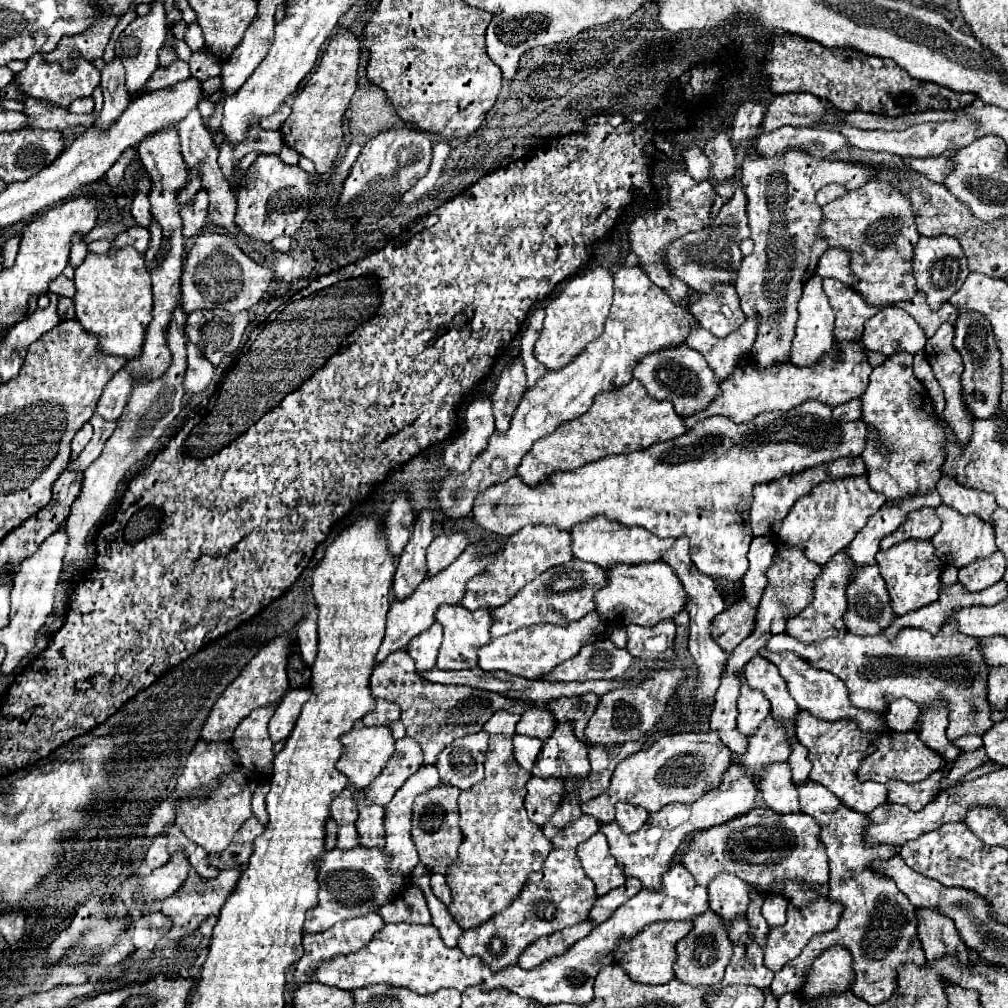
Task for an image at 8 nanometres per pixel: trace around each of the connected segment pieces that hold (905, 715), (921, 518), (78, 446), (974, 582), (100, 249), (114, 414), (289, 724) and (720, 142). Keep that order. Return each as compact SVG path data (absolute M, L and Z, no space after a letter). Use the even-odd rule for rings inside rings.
M900 698L890 704L886 724L892 732L910 732L918 716L920 716L920 708L916 708L916 704L912 704L910 700Z
M920 508L920 510L914 510L896 532L886 536L880 542L880 548L888 550L888 548L892 548L898 542L914 540L914 538L918 538L918 540L932 540L932 536L938 530L940 530L940 520L938 520L934 508Z
M84 424L84 426L76 432L76 436L74 436L74 440L72 440L72 456L78 456L78 454L82 452L82 448L90 442L90 438L92 438L92 426L90 426L90 424Z
M994 552L992 556L984 558L984 560L976 560L976 562L968 564L968 568L960 568L958 580L970 592L978 592L978 590L984 590L984 588L1000 582L1004 576L1004 570L1006 570L1006 560L1004 560L1002 552Z
M116 236L94 240L94 242L90 242L90 244L88 244L88 250L90 250L90 252L96 252L96 254L106 254L106 252L110 250L110 246L112 246L112 240L114 240L114 238L116 238Z
M122 368L106 386L104 386L104 394L98 402L96 414L100 414L106 420L118 420L124 406L128 404L128 398L132 394L132 384L134 384L134 376L132 372L128 372L126 368Z
M294 688L282 698L282 702L276 708L276 712L270 720L270 726L268 726L272 742L282 742L290 736L290 732L296 726L296 720L300 716L302 704L308 700L310 692L312 692L310 688Z
M716 132L704 146L706 156L710 158L710 172L716 180L724 180L734 176L736 172L736 152L730 144L730 136L726 132Z

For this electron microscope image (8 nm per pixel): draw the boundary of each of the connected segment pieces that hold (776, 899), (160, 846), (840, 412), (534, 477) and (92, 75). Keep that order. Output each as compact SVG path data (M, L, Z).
M768 894L762 906L762 916L766 918L768 926L782 926L786 922L786 906L788 906L788 900L784 896Z
M156 838L156 840L152 842L152 846L148 848L146 856L144 856L146 866L154 870L154 868L164 866L168 860L170 860L170 854L168 854L168 850L166 850L166 838Z
M854 398L854 400L850 400L850 402L842 404L842 406L832 408L832 412L840 420L860 420L862 418L862 414L860 414L860 400L858 398Z
M632 380L632 384L626 384L624 388L602 392L596 396L590 412L562 424L554 434L536 440L532 450L516 468L516 476L520 476L528 486L536 486L556 470L574 470L604 456L644 450L654 442L672 440L684 432L684 422L674 412L672 404L668 400L656 400L648 396L646 388L638 380Z
M36 54L26 60L26 68L22 72L14 74L14 82L18 84L22 96L42 100L50 106L68 108L74 100L92 96L94 88L100 84L100 72L92 62L86 62L82 56L74 56L74 68L64 70L56 62L46 62L46 60L42 60L40 54Z

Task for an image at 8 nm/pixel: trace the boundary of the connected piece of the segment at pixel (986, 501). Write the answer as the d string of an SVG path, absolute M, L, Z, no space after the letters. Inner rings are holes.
M942 474L942 480L936 484L936 488L946 506L958 510L960 514L974 514L982 520L992 522L992 512L998 504L990 492L960 486L960 482L948 474Z

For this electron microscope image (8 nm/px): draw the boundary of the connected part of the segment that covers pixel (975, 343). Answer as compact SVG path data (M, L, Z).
M960 312L954 322L954 328L954 348L964 360L964 400L974 418L990 418L1000 408L1000 350L996 348L992 326L980 312Z

